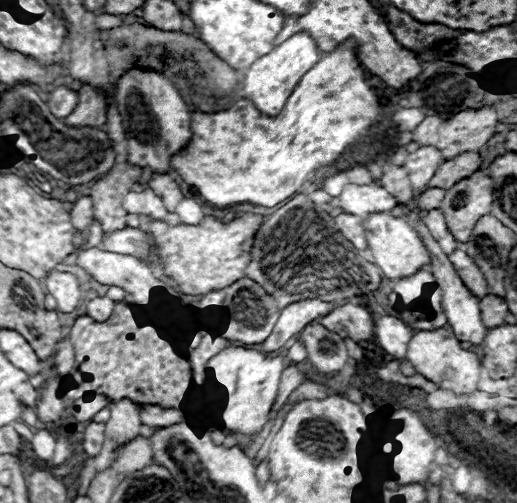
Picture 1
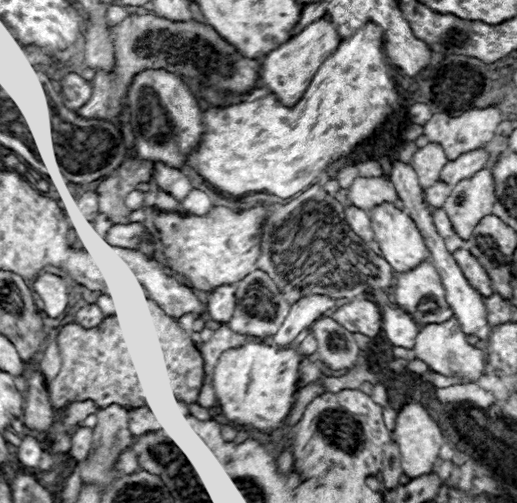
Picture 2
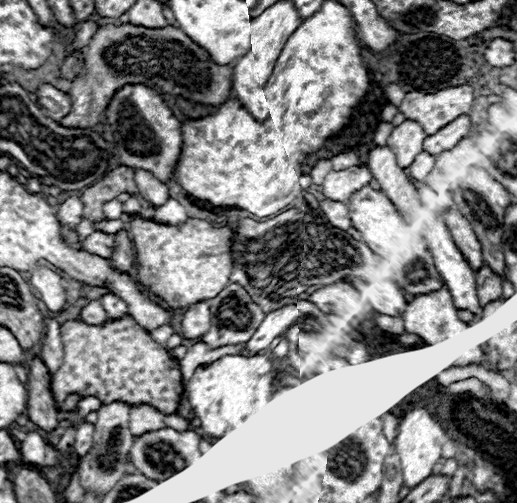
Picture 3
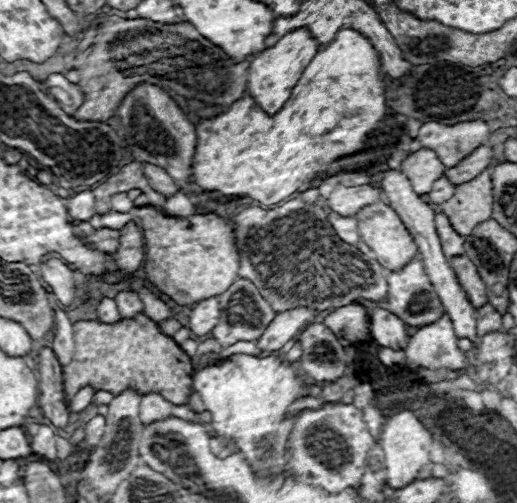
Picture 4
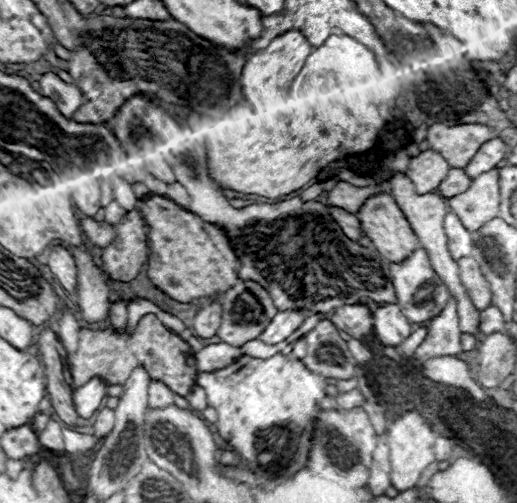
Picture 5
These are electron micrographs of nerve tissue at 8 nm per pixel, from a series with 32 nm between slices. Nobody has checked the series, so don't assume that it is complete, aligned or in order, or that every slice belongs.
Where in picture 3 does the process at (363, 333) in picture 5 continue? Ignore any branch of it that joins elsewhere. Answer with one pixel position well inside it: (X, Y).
(339, 299)

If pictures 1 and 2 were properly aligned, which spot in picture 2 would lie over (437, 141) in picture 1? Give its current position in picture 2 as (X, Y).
(443, 137)

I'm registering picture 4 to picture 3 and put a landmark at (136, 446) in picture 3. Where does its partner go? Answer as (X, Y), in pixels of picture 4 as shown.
(146, 439)

